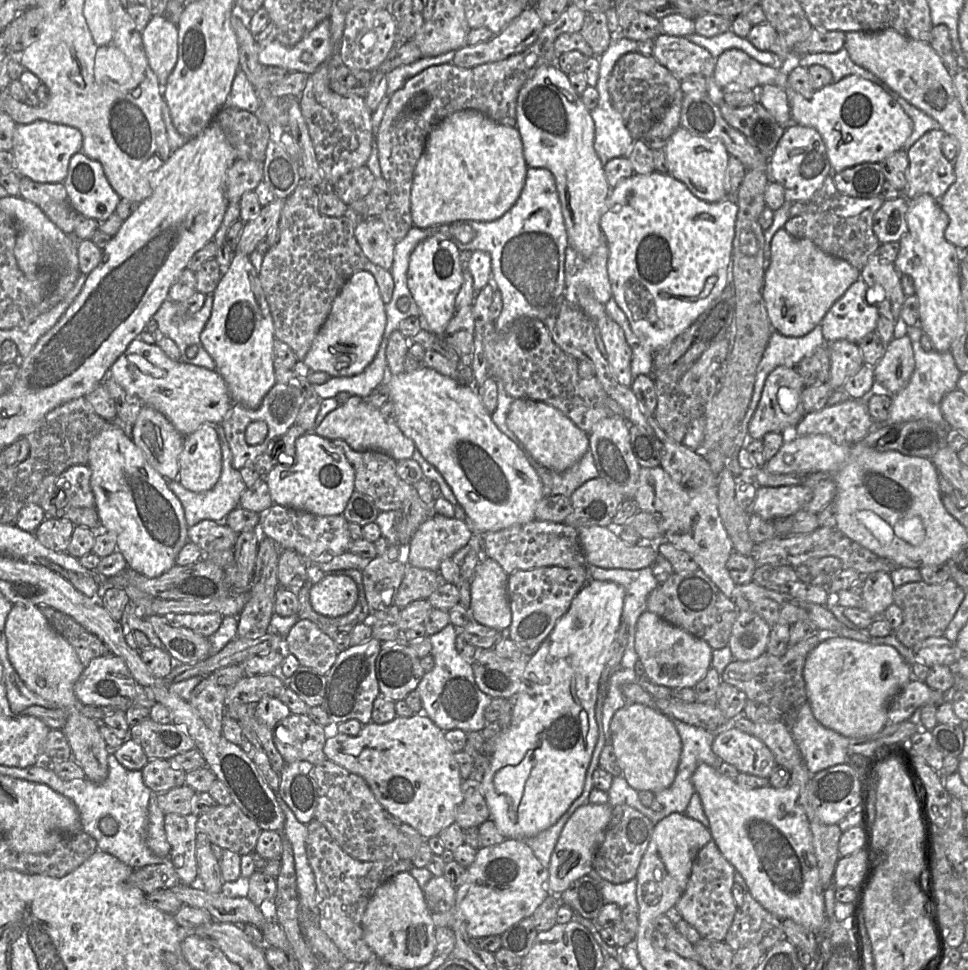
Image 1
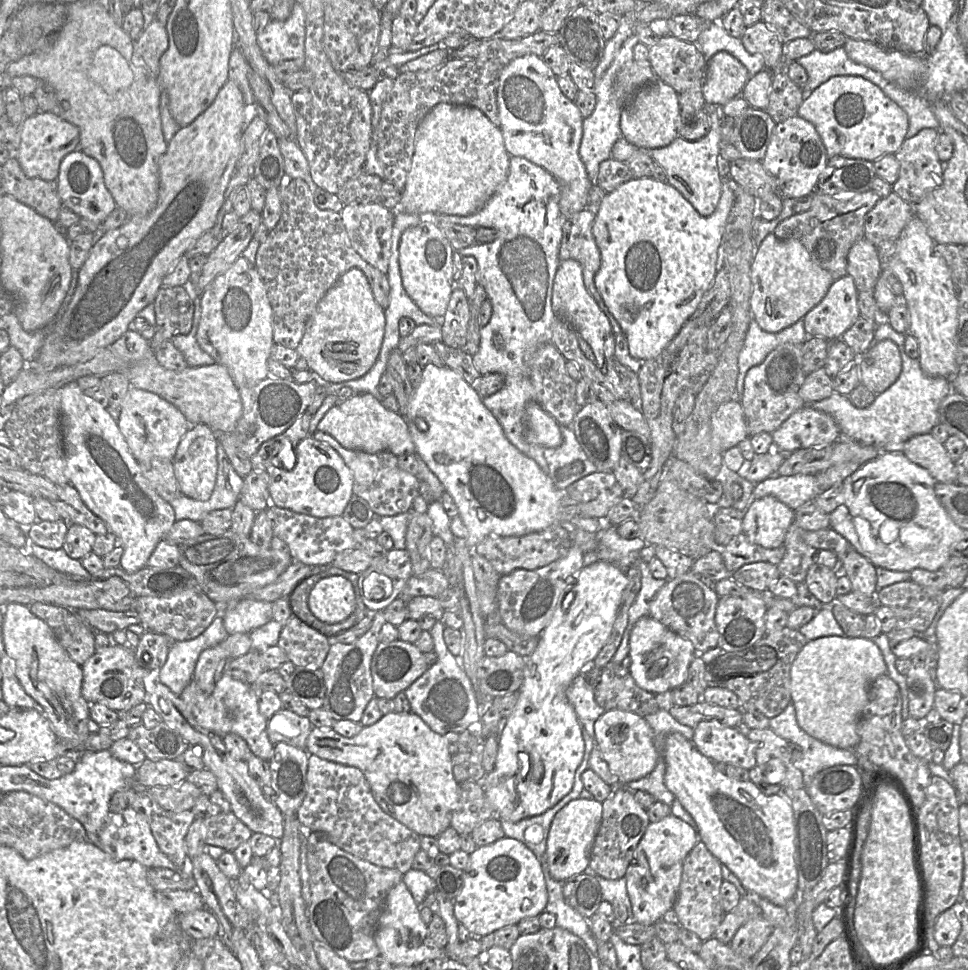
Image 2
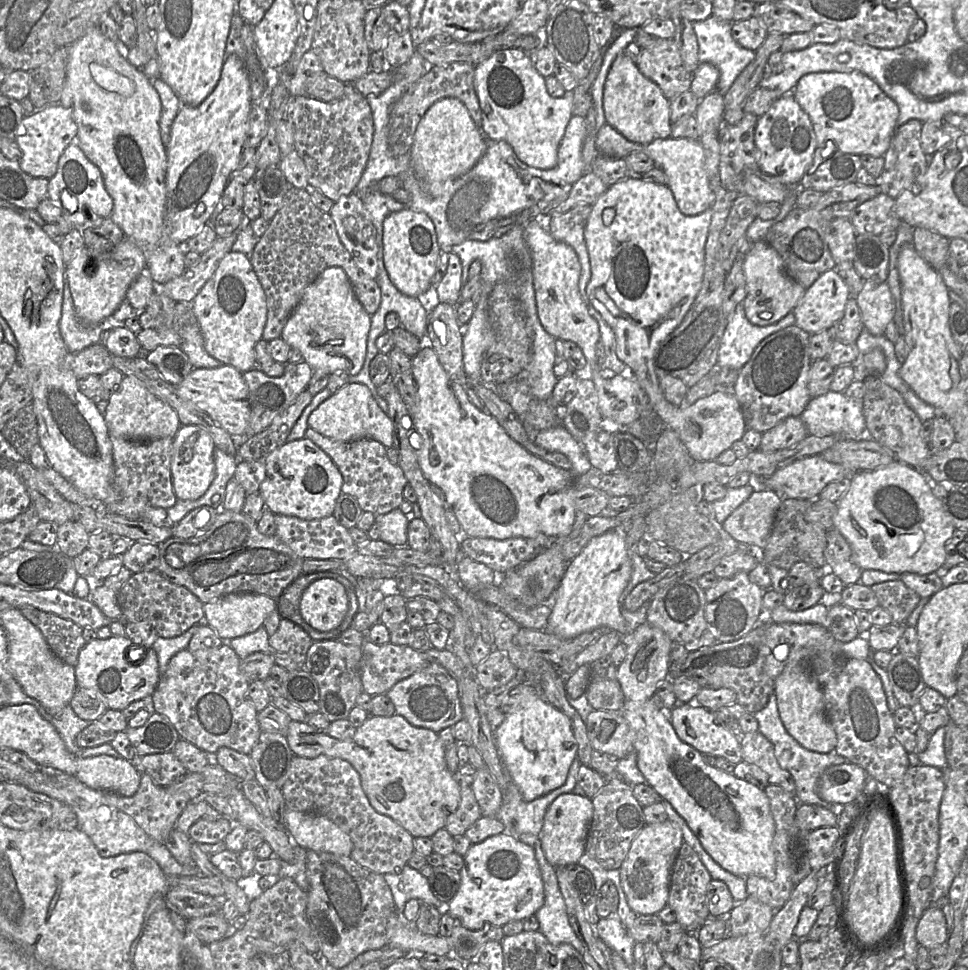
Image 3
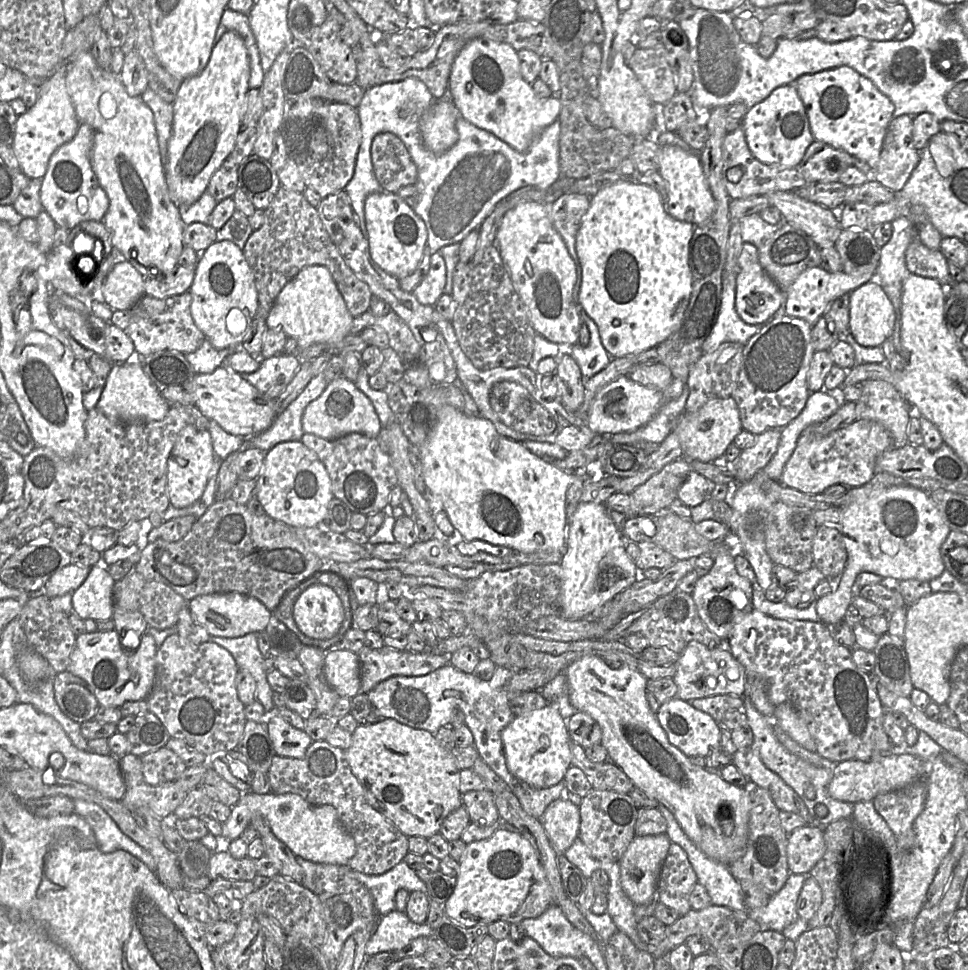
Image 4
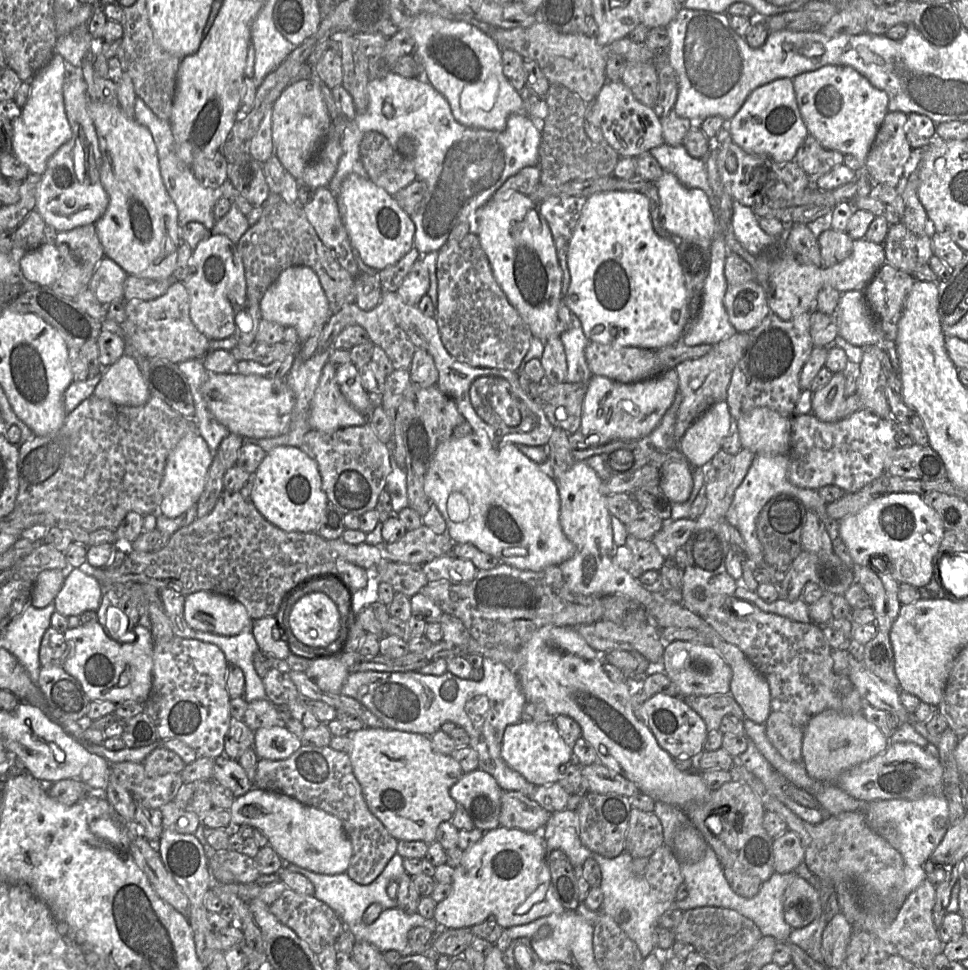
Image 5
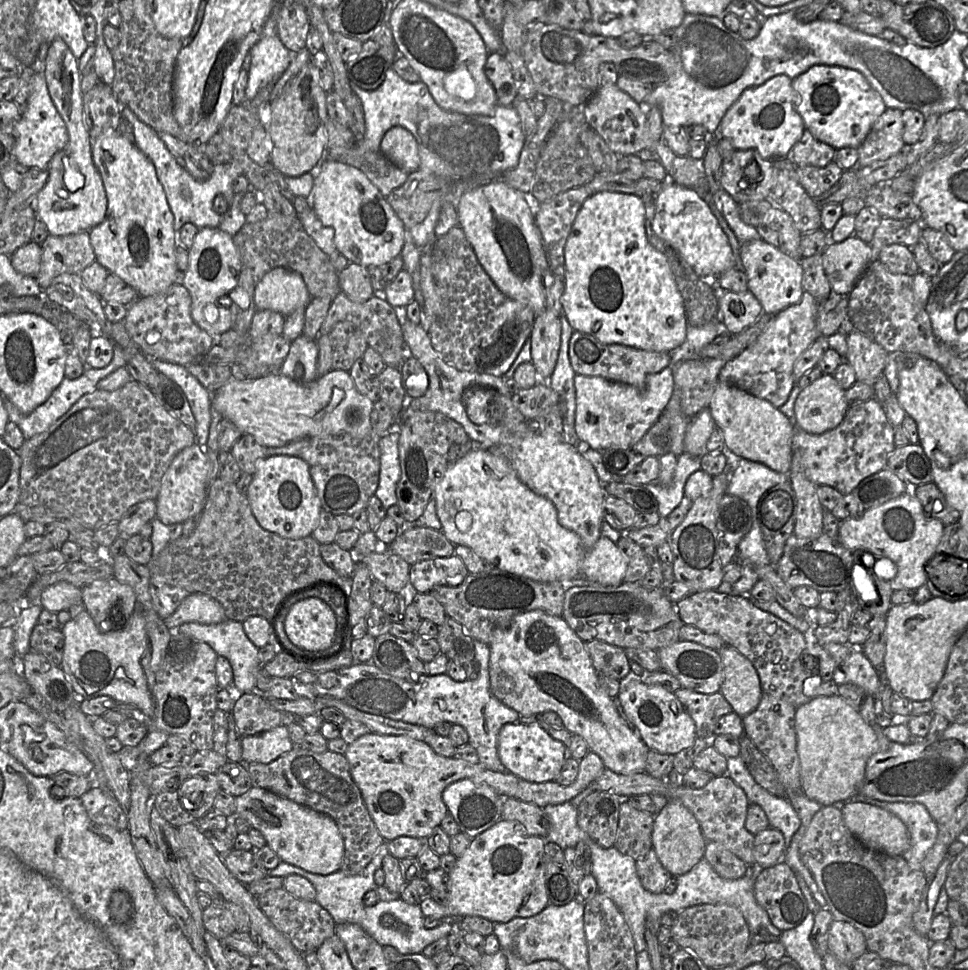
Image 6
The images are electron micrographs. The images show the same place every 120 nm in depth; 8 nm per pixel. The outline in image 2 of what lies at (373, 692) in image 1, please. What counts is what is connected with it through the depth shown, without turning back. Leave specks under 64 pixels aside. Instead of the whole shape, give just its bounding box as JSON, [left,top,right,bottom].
[321,611,385,723]

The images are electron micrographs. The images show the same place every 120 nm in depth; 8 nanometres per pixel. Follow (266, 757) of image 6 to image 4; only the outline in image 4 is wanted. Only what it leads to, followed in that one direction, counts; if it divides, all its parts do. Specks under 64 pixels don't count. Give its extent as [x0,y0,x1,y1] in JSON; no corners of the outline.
[266,714,313,758]

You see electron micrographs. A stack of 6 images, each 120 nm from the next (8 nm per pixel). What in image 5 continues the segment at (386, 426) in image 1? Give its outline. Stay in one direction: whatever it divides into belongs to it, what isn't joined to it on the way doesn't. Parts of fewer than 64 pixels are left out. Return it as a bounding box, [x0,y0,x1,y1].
[308,362,367,432]

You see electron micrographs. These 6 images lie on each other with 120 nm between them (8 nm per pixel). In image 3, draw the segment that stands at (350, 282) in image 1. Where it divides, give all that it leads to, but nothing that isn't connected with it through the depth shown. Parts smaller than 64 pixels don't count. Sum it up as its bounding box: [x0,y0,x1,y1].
[281,267,371,375]

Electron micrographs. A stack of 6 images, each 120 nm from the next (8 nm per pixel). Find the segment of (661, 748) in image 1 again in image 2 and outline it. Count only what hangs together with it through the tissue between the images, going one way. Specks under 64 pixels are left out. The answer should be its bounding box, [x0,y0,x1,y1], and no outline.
[594,709,661,785]

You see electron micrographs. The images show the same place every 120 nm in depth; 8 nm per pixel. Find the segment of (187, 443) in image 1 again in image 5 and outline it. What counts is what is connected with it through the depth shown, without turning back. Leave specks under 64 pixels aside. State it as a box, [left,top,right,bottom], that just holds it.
[157,431,213,518]

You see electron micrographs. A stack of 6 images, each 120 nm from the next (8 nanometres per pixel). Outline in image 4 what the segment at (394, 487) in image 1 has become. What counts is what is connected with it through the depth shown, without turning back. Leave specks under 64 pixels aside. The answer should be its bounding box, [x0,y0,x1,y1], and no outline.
[300,432,397,515]

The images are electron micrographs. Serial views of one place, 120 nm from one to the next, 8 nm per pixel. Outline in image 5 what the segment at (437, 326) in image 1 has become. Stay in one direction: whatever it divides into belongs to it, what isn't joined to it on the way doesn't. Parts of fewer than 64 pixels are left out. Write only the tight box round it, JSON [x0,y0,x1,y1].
[335,173,415,271]

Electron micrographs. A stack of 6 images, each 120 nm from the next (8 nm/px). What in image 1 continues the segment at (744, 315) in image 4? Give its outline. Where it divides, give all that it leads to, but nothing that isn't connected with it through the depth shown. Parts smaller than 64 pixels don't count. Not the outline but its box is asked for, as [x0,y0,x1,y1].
[763,228,860,337]

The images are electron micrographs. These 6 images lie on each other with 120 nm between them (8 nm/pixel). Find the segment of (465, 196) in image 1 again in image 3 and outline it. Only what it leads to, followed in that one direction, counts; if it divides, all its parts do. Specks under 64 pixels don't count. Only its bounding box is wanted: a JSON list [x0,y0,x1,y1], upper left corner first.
[410,98,486,185]

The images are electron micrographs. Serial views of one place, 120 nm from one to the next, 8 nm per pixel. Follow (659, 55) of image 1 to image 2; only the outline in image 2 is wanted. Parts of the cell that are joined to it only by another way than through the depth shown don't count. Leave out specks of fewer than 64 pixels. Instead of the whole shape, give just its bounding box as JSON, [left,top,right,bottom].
[648,36,708,94]

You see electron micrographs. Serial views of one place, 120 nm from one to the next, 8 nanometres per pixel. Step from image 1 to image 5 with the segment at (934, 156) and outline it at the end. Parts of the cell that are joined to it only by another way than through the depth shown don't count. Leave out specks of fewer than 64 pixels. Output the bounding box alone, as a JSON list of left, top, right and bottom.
[866,112,912,188]

